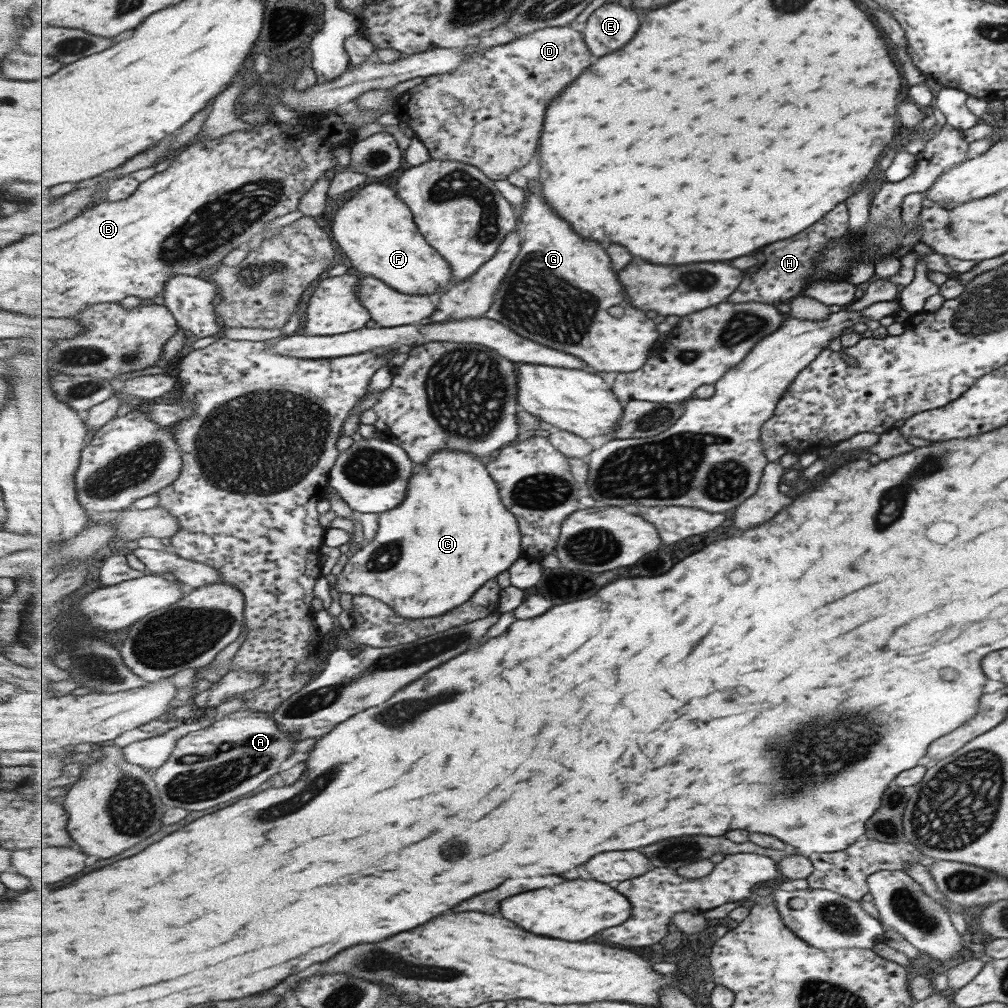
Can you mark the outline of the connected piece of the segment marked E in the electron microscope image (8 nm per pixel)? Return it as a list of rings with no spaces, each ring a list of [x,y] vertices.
[[[604,3],[595,9],[582,31],[591,52],[605,56],[629,44],[641,26],[639,12],[641,10],[625,8],[619,3]]]

